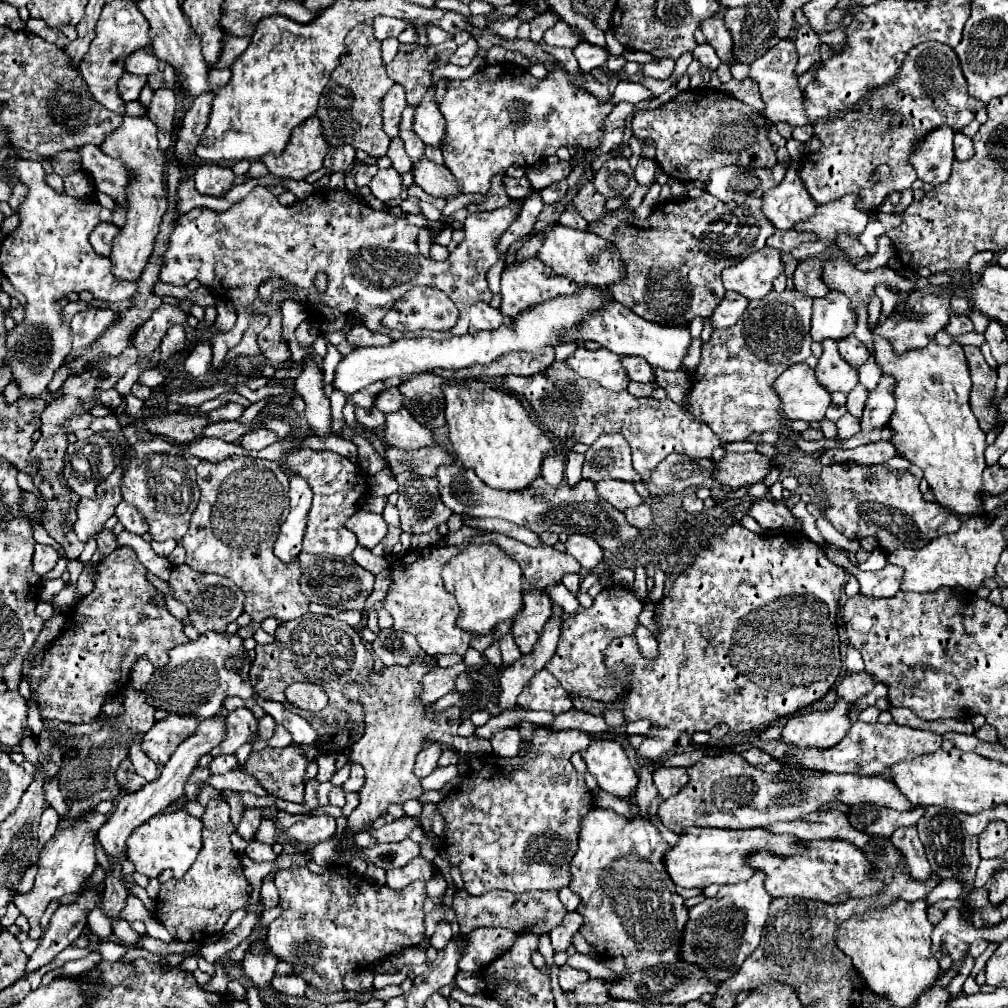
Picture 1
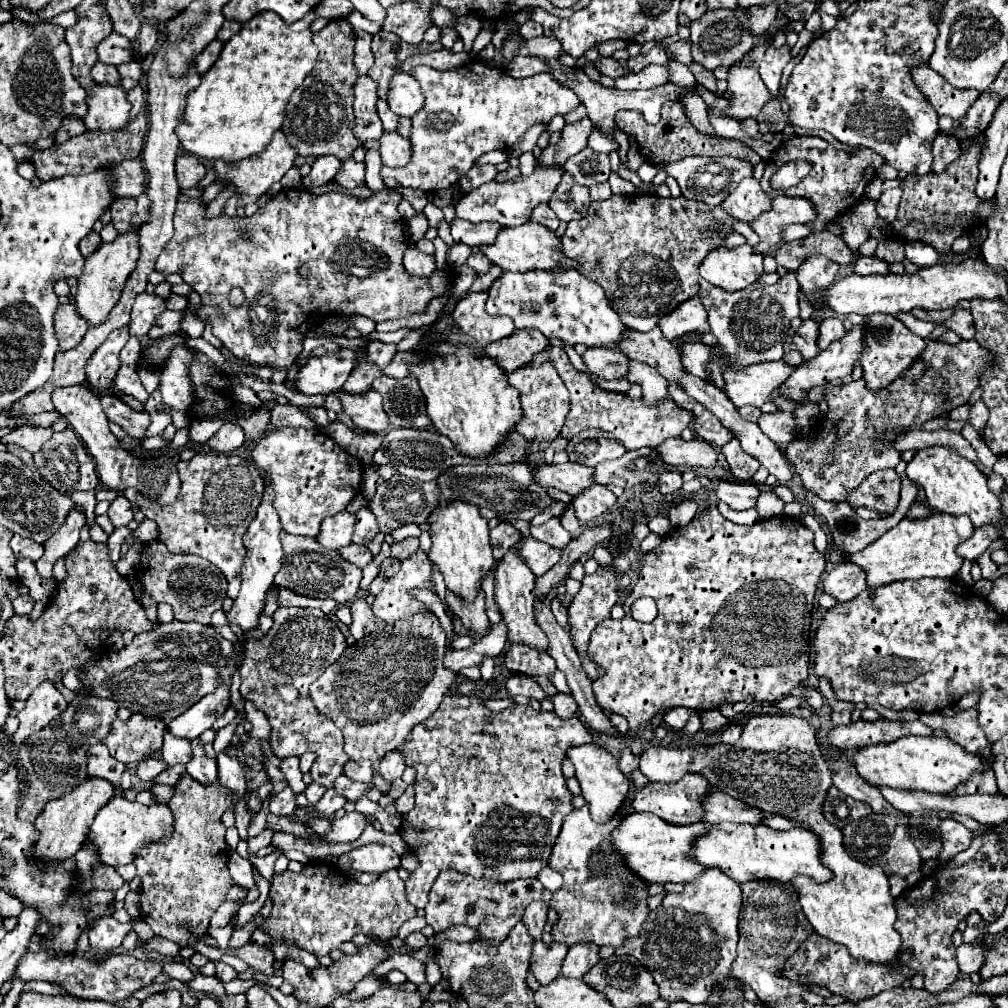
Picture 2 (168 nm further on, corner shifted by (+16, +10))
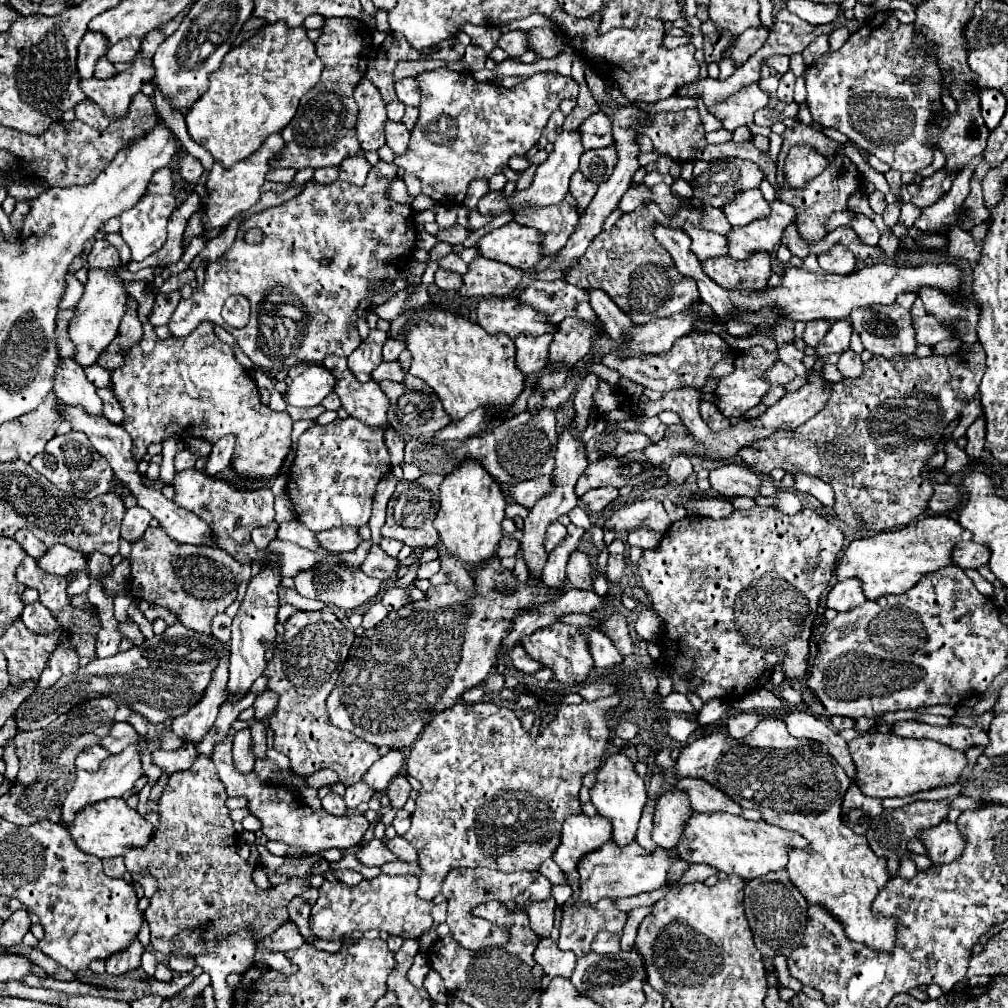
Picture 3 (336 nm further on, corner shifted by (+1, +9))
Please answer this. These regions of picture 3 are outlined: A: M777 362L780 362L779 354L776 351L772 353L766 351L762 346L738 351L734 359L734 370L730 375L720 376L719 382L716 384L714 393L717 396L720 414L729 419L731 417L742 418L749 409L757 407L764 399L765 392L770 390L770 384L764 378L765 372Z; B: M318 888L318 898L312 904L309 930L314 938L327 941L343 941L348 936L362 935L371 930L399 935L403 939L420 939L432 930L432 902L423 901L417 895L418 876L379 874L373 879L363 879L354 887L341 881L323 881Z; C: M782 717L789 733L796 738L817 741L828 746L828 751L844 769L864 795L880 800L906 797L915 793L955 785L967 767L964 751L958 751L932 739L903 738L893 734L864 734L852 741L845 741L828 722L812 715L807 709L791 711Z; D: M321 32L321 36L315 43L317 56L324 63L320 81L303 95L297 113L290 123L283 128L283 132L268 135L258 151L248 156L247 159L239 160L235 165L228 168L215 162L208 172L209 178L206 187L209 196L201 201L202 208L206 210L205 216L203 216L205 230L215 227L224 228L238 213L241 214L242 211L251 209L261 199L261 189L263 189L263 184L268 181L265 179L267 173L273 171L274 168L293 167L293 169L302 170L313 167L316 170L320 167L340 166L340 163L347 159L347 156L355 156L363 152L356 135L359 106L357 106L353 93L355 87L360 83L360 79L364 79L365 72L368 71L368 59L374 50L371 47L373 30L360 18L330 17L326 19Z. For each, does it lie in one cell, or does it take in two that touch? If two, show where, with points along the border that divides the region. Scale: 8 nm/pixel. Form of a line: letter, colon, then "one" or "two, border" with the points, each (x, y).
A: one
B: one
C: two, border (848, 742), (847, 750), (855, 766), (855, 779), (857, 782)
D: two, border (281, 134), (283, 146), (270, 161), (273, 168)

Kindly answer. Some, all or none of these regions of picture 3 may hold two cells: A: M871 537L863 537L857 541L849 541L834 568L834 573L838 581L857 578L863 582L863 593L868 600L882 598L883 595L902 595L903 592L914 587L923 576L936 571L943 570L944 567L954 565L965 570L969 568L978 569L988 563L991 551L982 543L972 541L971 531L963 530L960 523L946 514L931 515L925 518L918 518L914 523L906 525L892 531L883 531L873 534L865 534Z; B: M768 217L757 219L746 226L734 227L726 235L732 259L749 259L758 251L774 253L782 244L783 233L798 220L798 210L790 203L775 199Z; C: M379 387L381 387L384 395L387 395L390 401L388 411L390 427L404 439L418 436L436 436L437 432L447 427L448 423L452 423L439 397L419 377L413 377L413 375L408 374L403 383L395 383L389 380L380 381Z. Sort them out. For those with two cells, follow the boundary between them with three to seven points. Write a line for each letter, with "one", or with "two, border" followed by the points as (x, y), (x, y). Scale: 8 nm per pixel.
A: two, border (971, 540), (967, 539), (958, 542), (954, 546), (951, 552), (953, 564)
B: one
C: one

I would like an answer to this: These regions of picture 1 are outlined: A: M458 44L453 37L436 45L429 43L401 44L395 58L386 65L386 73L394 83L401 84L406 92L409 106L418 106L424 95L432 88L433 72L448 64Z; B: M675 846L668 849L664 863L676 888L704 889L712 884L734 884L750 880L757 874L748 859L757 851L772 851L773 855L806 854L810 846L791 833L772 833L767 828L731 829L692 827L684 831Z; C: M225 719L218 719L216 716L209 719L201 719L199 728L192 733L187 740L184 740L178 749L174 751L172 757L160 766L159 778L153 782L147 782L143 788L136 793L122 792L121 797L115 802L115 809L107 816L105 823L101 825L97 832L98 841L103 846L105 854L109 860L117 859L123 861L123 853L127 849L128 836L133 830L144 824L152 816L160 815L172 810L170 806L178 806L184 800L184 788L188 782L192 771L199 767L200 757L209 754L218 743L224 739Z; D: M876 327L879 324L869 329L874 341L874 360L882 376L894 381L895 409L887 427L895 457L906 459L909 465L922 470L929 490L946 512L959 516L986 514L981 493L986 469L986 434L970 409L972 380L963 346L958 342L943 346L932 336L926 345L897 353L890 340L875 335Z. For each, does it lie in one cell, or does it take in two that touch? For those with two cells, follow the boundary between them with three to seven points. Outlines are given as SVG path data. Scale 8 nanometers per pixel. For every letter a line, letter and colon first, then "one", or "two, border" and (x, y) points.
A: one
B: one
C: one
D: one

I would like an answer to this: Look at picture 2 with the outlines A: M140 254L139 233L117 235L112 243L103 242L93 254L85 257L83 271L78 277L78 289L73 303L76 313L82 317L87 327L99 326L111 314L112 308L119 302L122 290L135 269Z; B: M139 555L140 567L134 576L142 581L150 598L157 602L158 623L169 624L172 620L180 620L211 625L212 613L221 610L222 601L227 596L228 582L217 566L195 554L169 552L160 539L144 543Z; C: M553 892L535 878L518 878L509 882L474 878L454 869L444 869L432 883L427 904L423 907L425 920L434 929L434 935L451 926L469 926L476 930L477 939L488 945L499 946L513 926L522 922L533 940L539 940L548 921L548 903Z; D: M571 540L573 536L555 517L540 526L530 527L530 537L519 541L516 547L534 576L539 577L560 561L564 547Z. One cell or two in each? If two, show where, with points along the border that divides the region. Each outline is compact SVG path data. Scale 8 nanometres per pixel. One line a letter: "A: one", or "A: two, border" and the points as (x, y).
A: one
B: two, border (157, 603), (161, 601), (167, 603), (173, 609), (173, 617), (175, 619)
C: two, border (547, 904), (540, 900), (532, 901), (523, 910), (520, 916), (521, 921)
D: two, border (530, 537), (546, 543), (562, 549)

